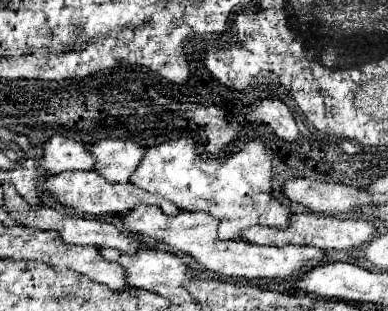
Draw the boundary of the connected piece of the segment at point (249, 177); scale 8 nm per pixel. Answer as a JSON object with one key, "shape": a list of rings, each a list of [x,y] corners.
{"shape":[[[192,137],[170,139],[149,147],[141,165],[131,177],[137,187],[159,193],[185,211],[205,211],[215,219],[221,219],[219,237],[237,239],[241,231],[253,225],[267,225],[285,229],[291,221],[289,205],[281,201],[281,195],[273,191],[273,163],[267,147],[261,139],[251,139],[239,153],[229,157],[215,175],[207,175],[195,167],[196,145]]]}

